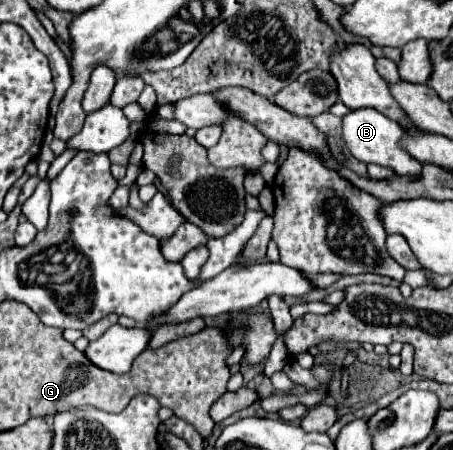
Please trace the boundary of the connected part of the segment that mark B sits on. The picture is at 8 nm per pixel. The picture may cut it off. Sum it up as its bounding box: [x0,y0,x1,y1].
[344,110,422,176]

